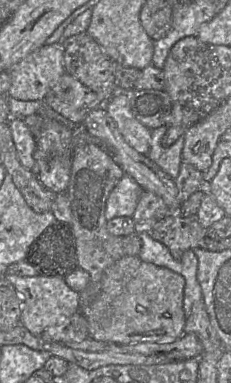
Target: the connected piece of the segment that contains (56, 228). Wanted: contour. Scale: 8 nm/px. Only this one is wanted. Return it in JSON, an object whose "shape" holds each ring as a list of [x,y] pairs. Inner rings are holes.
{"shape":[[[50,225],[30,245],[24,260],[44,276],[65,277],[76,268],[75,238],[69,225]]]}

